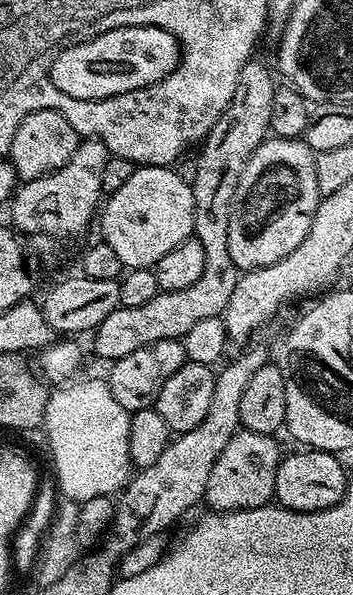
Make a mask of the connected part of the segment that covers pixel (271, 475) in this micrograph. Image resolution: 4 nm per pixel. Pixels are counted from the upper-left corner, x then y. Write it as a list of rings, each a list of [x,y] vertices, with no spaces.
[[[239,428],[228,439],[228,447],[220,451],[212,471],[208,474],[208,487],[205,504],[215,513],[230,513],[233,509],[255,509],[271,504],[275,500],[276,471],[282,462],[284,449],[278,446],[277,436],[269,433],[257,433]]]

